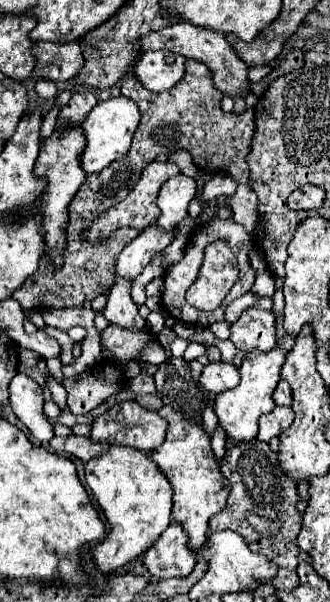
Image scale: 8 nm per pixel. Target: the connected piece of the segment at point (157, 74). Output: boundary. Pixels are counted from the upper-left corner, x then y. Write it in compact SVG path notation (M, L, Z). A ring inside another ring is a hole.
M145 51L135 65L135 77L153 93L171 89L185 73L185 57L173 51Z

